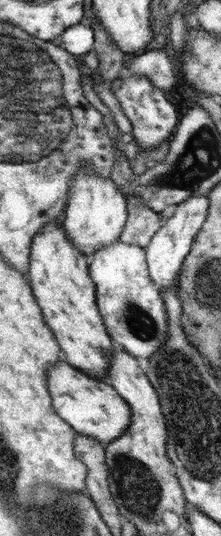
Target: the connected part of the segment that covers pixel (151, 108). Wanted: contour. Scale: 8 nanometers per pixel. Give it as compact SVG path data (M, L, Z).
M132 75L115 79L111 83L111 91L132 124L132 133L140 150L150 151L156 149L165 140L170 140L179 122L178 113L172 103L166 100L165 93L156 87L149 77Z

